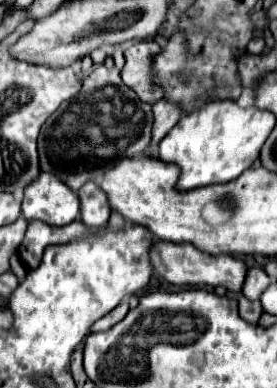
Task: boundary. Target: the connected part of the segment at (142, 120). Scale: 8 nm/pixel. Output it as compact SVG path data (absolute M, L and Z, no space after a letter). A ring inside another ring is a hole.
M95 69L83 79L83 89L69 105L45 121L39 133L41 171L51 171L75 193L91 181L91 173L103 173L125 157L143 155L151 143L151 105L139 101L135 91L123 85L117 69Z

